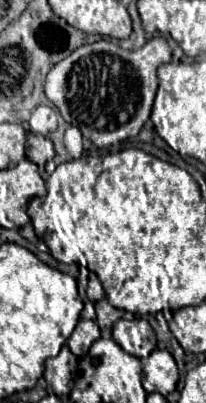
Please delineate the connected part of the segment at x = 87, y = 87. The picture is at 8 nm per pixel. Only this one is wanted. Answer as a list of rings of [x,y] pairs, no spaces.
[[[154,37],[134,51],[106,39],[82,45],[52,67],[46,77],[46,97],[60,109],[66,123],[78,127],[96,147],[108,147],[140,133],[158,89],[156,69],[170,63],[170,57],[172,51],[164,37]]]

